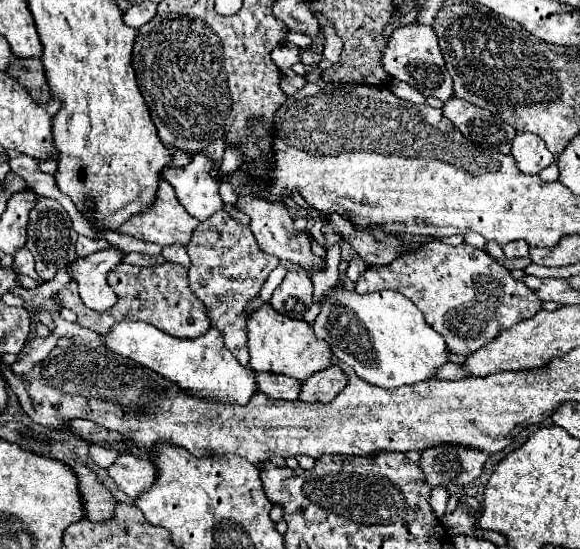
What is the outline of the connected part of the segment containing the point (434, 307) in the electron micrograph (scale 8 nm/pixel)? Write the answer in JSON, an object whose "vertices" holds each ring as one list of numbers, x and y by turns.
{"vertices":[[431,241,413,253,397,257,385,267,369,267,355,283,355,293,365,295,371,291,399,291,409,297,425,315,427,323,445,337,451,353,471,355,503,329,531,319,541,311,541,299,511,277,507,269,497,265,485,251,461,243,457,247,441,241]]}

